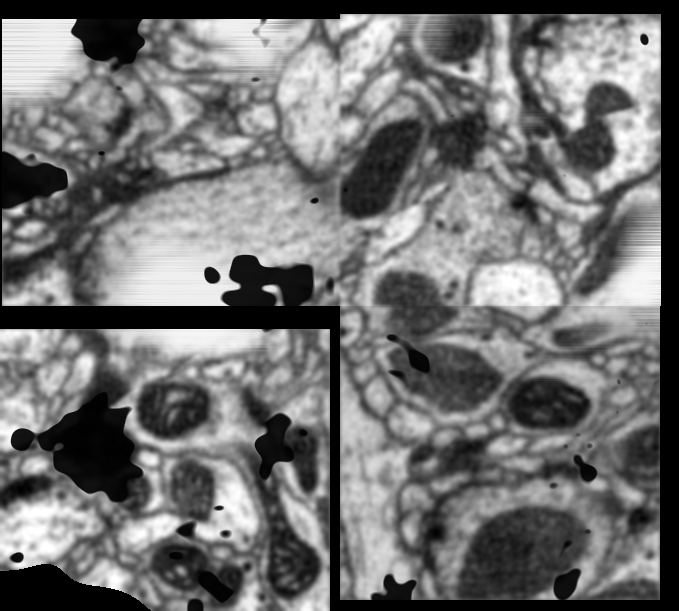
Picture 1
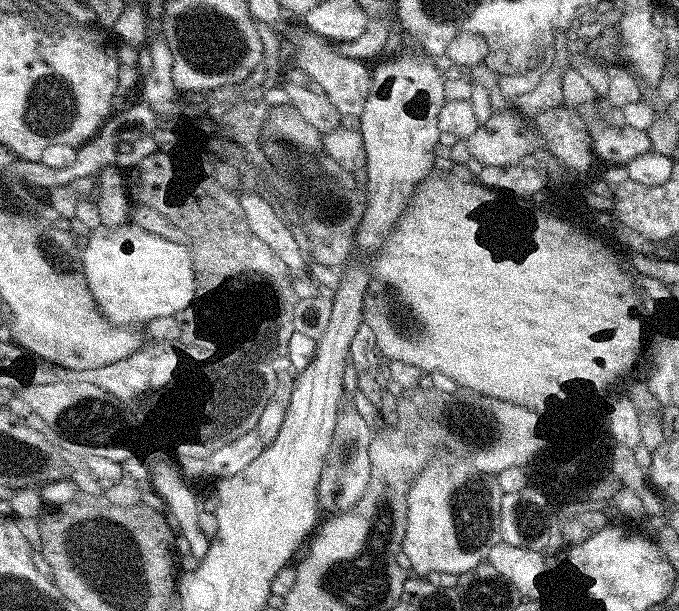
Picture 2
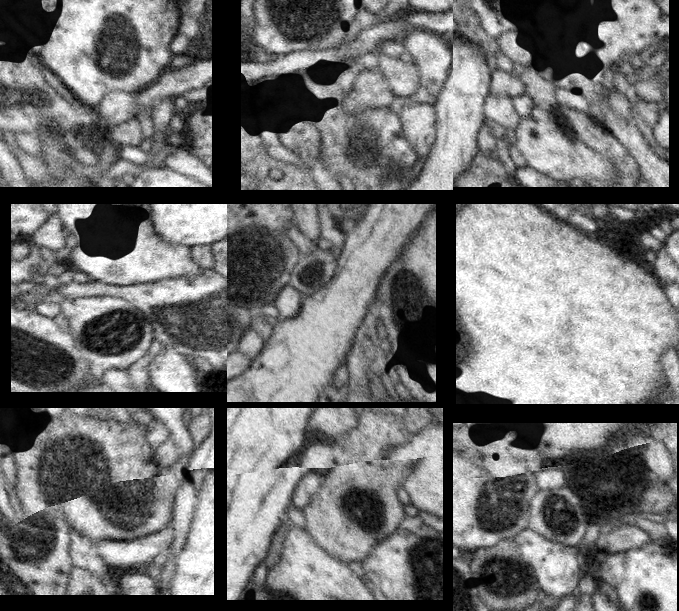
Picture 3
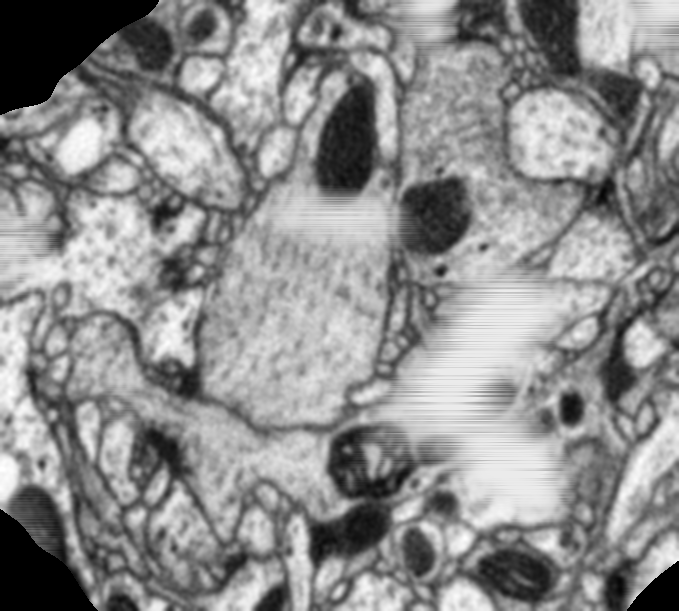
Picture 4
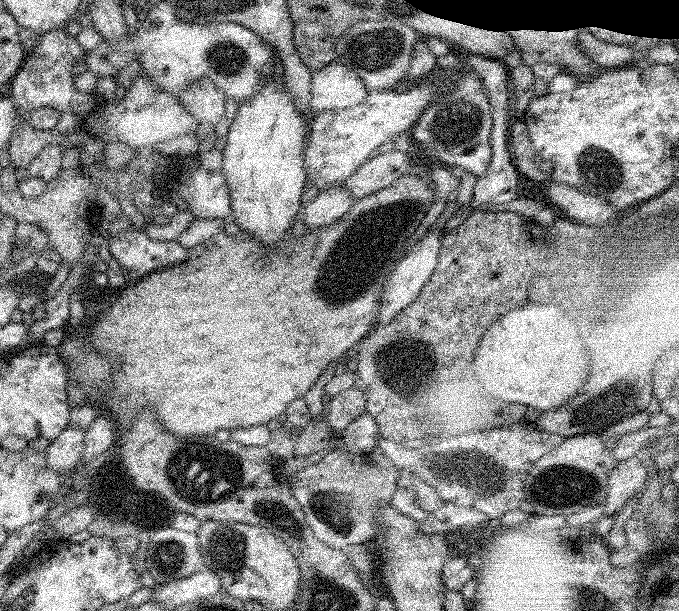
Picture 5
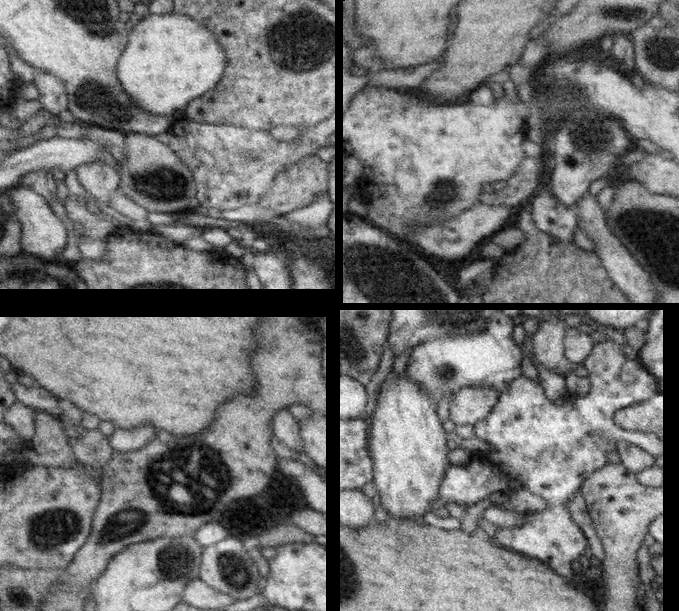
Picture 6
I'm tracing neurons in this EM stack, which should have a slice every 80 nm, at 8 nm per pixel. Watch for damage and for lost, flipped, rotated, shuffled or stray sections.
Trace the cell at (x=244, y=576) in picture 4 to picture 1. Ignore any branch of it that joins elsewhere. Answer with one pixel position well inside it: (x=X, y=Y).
(x=16, y=414)

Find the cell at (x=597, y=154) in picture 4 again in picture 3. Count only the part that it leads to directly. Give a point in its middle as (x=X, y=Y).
(x=195, y=209)

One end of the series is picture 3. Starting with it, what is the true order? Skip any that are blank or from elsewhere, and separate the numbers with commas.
3, 2, 1, 5, 6, 4

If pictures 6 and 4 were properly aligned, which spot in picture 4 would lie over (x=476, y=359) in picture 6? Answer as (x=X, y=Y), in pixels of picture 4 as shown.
(x=81, y=153)

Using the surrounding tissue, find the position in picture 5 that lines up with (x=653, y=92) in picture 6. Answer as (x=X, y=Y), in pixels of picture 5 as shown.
(x=391, y=89)

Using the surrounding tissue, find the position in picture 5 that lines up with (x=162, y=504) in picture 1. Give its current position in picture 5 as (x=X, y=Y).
(x=195, y=564)

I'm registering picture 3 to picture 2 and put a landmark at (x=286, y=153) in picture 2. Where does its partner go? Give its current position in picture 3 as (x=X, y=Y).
(x=357, y=113)

